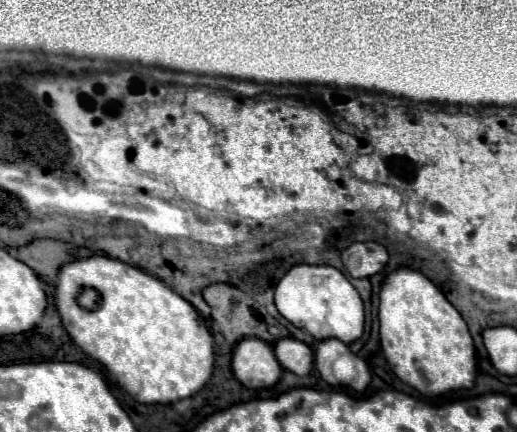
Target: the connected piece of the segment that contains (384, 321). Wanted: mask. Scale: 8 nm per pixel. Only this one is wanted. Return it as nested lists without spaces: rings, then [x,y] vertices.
[[[397,268],[383,280],[379,338],[385,360],[397,378],[425,396],[471,388],[475,382],[475,344],[467,324],[445,294],[419,270]]]

